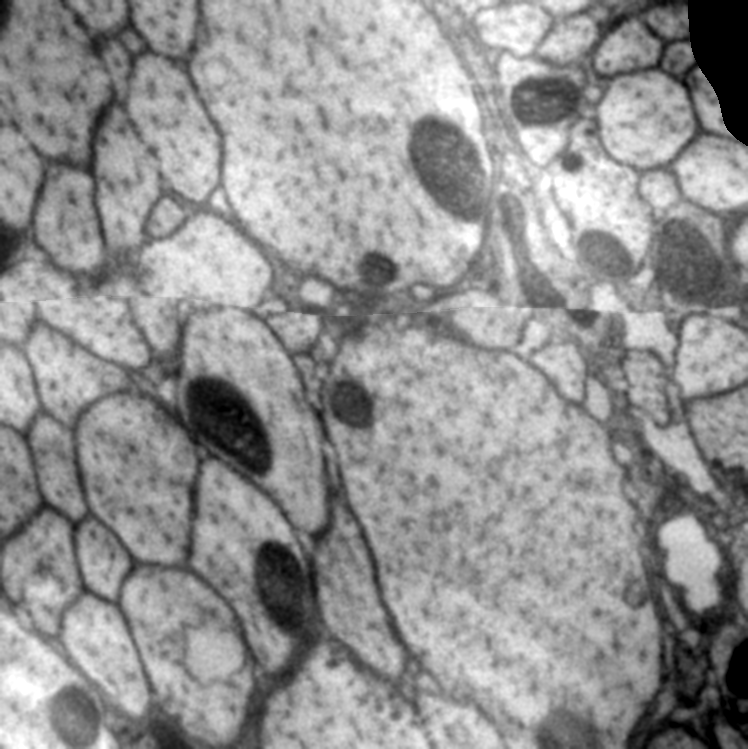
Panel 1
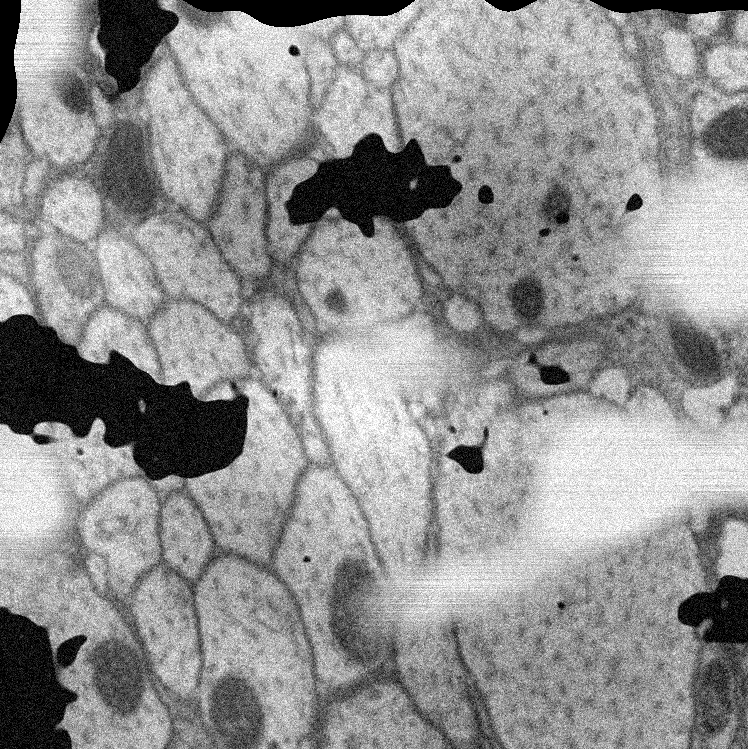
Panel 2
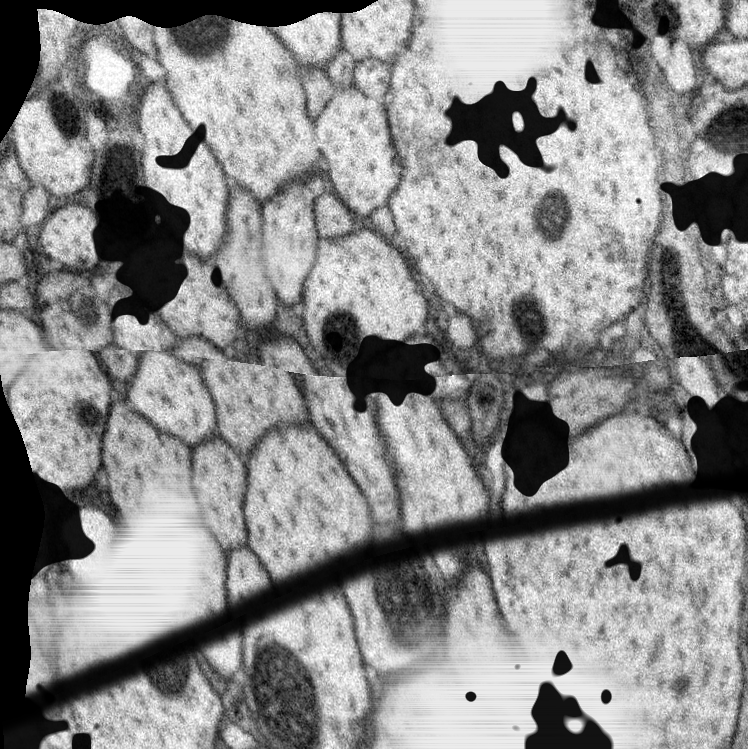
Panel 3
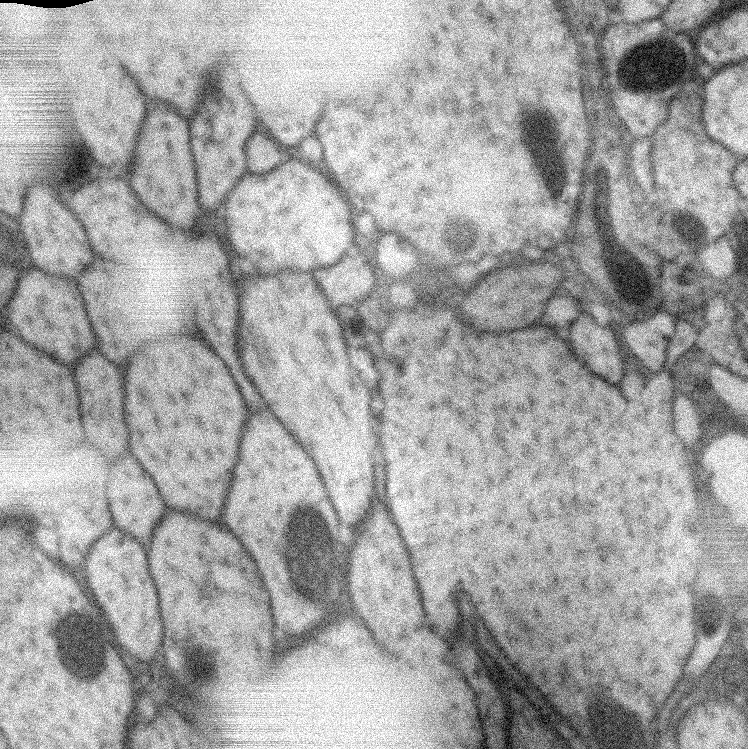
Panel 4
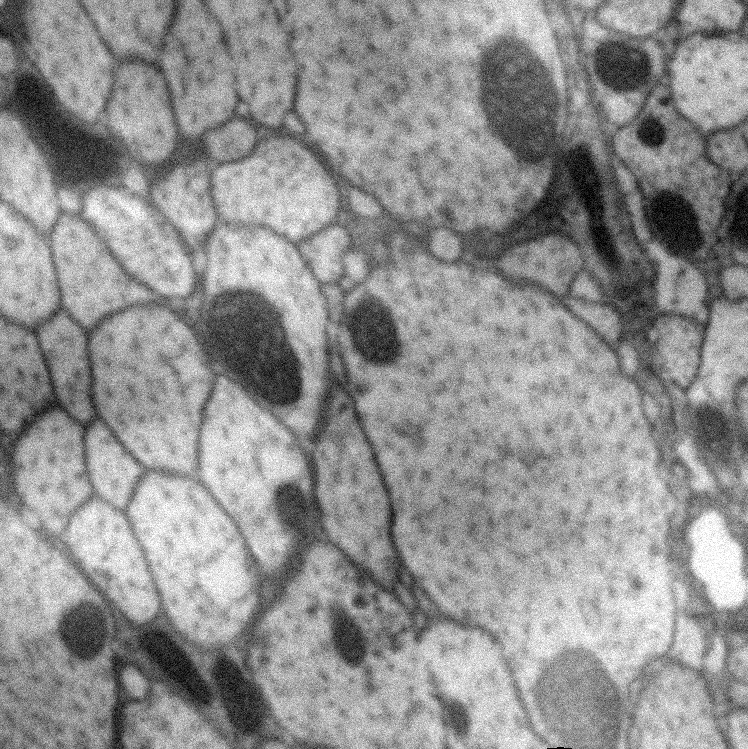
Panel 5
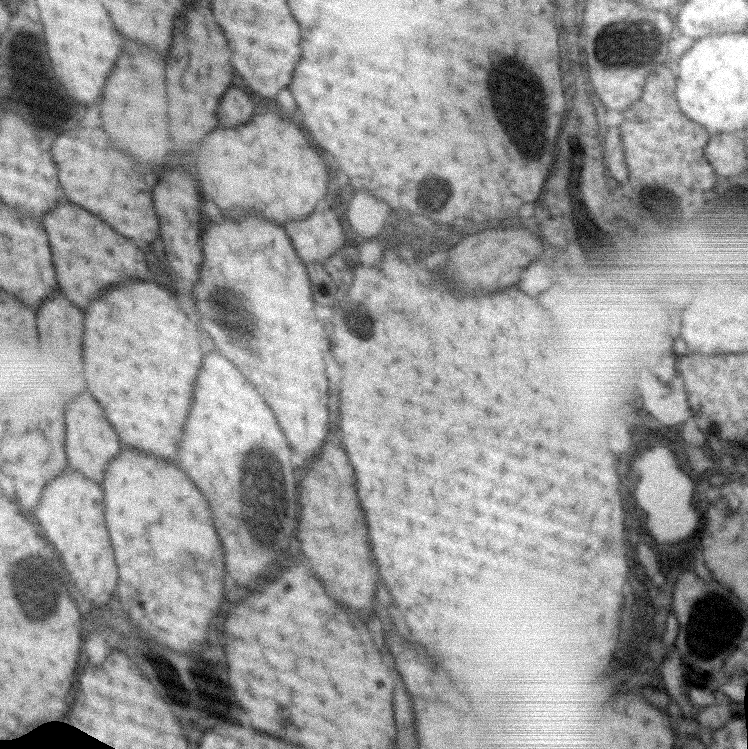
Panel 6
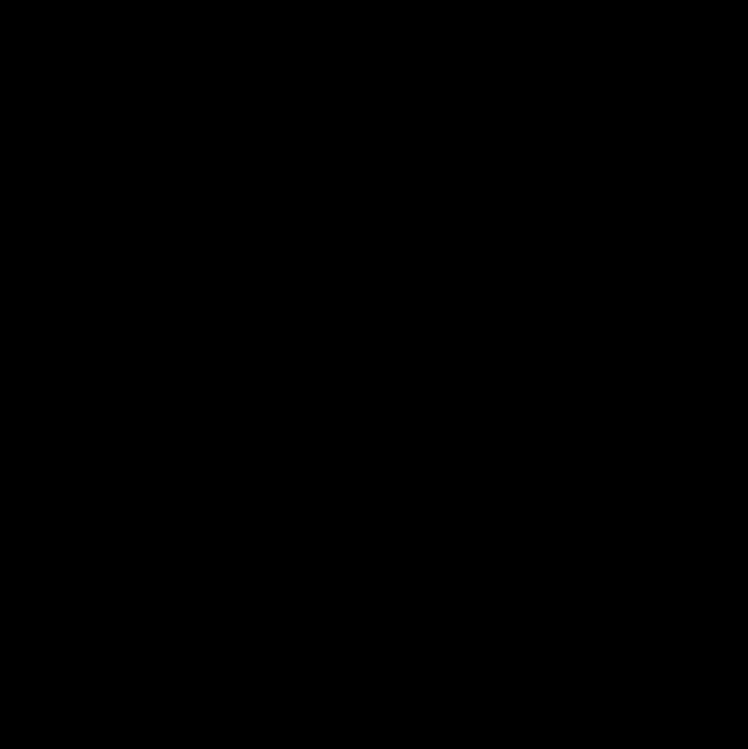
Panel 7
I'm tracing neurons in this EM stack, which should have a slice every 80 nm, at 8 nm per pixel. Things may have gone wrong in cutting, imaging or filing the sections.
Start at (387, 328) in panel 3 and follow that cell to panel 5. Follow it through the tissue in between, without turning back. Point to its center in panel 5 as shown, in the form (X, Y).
(282, 187)

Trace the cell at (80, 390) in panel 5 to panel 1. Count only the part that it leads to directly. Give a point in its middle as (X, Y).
(54, 444)

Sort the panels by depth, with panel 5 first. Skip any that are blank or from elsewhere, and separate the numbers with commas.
5, 1, 6, 4, 2, 3

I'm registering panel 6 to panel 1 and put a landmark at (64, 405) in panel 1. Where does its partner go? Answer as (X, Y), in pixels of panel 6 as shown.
(72, 271)

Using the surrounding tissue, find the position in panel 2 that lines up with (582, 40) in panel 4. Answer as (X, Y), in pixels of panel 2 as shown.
(664, 105)

